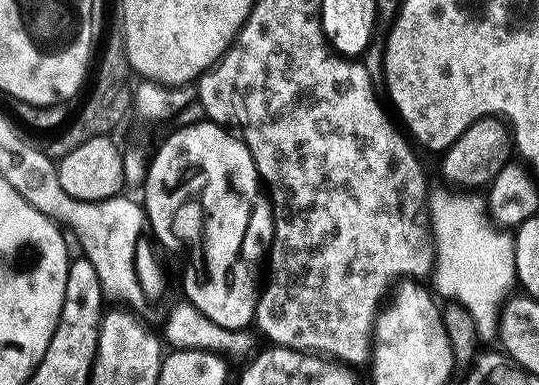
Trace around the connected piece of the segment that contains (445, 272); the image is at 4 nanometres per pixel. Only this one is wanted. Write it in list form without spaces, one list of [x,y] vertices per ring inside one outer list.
[[[456,193],[441,203],[431,204],[430,207],[430,234],[434,240],[434,276],[436,275],[437,296],[445,295],[448,301],[461,303],[474,317],[476,334],[481,340],[493,339],[498,335],[502,304],[509,298],[508,290],[517,286],[516,278],[516,245],[513,236],[507,230],[501,229],[490,218],[486,210],[486,203],[476,193]]]

